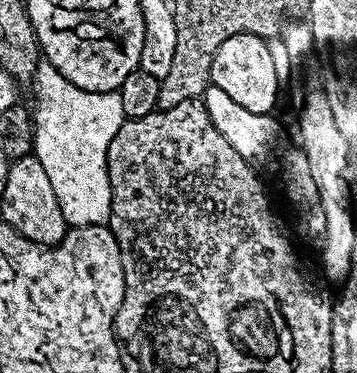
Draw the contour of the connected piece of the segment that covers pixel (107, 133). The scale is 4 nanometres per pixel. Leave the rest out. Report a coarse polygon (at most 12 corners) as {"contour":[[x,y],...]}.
{"contour":[[42,83],[44,168],[69,228],[108,227],[122,97]]}

